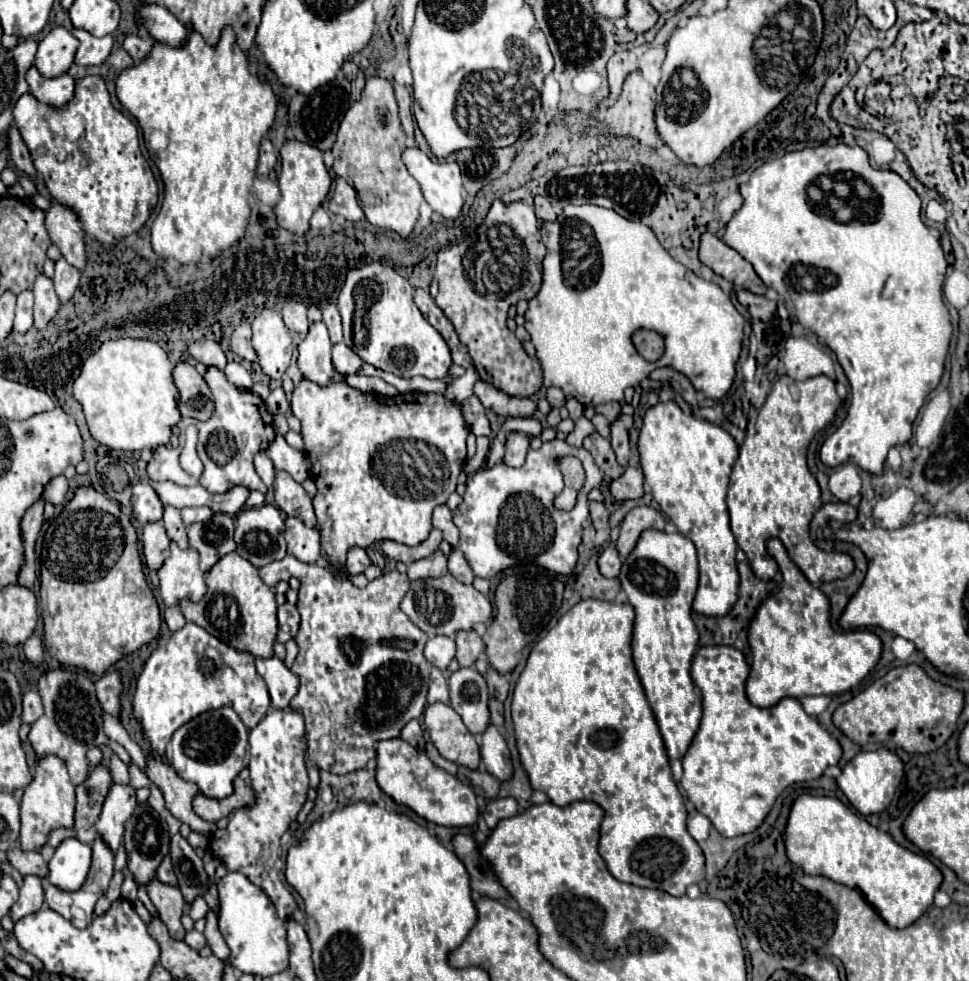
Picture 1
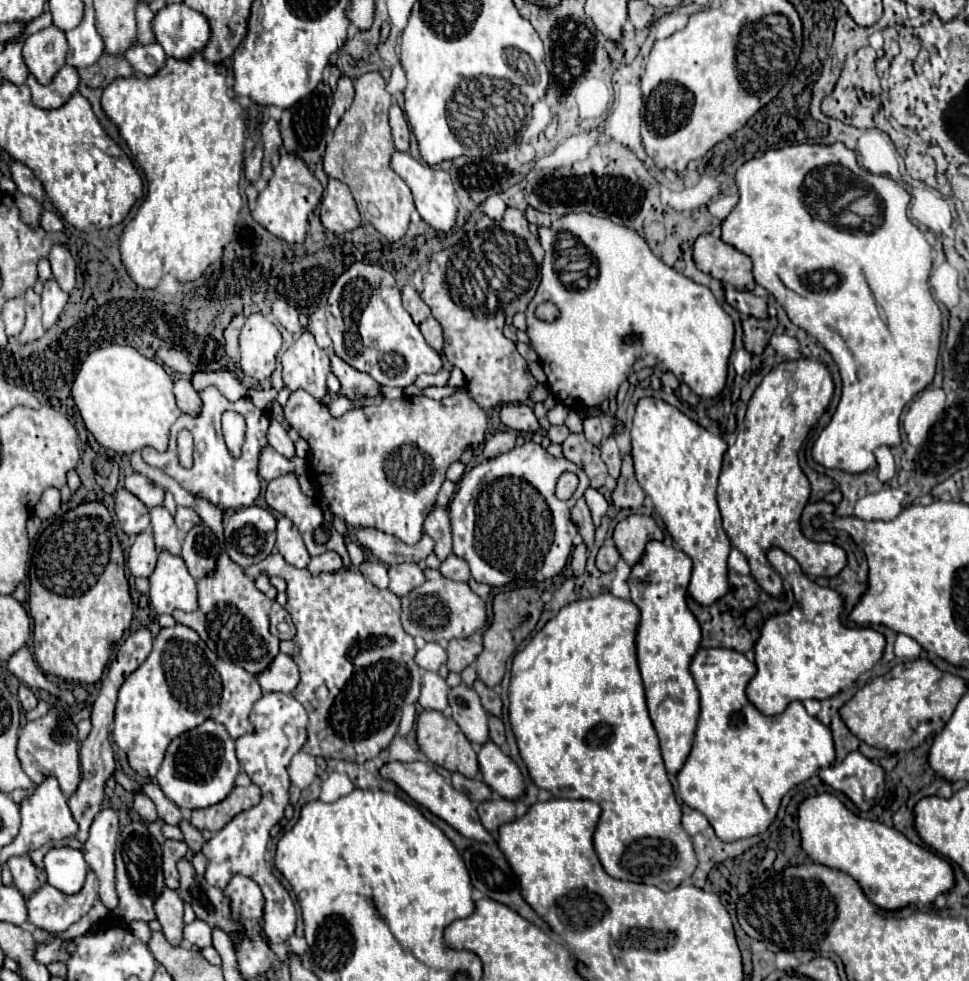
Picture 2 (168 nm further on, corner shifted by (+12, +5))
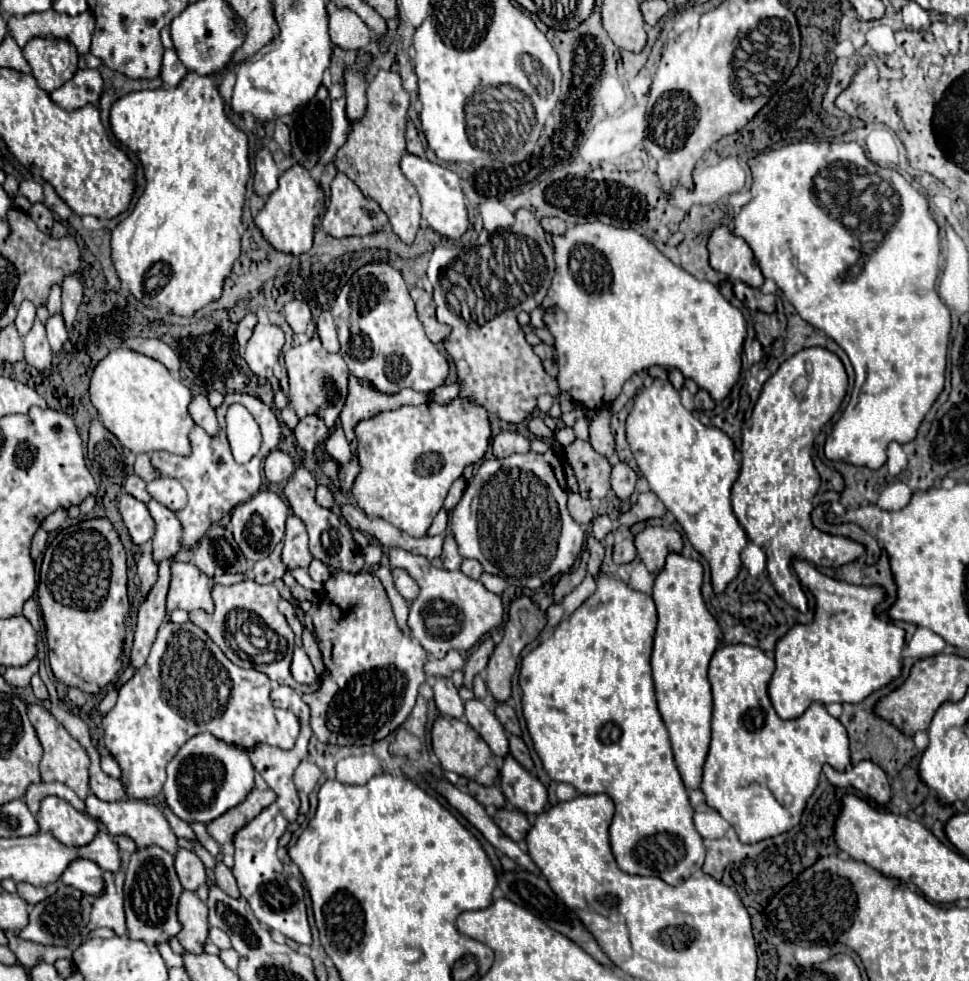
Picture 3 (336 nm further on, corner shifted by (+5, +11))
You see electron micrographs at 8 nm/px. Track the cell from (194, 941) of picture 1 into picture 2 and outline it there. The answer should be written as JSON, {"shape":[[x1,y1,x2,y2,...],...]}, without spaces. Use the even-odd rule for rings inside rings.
{"shape":[[195,918,191,924,187,924,183,928,183,938,185,938,185,942,195,944,199,948,211,946,211,928,209,928,207,922]]}

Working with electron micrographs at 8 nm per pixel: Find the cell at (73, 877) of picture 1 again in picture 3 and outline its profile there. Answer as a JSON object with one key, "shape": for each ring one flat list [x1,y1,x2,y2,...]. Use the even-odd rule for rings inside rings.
{"shape":[[76,860,76,864,70,864,62,876,62,882,90,896,100,896,104,892,102,868,90,860]]}

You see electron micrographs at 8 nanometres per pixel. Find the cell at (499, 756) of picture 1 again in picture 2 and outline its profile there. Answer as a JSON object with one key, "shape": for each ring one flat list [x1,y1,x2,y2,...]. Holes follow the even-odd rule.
{"shape":[[487,740,479,748,479,772,491,790,499,792,503,798,517,800,525,792,523,776,517,764,493,742]]}

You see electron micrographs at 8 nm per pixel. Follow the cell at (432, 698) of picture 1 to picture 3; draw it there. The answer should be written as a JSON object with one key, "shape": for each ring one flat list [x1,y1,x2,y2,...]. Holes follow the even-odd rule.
{"shape":[[436,678,434,700,442,716,458,718,458,720,464,718,464,702,460,700,458,690,450,678]]}

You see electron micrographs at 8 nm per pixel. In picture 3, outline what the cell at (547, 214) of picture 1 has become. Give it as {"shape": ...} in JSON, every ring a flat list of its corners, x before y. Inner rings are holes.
{"shape":[[544,218,542,220,542,228,548,232,548,234,564,234,566,232,566,224,560,220,560,218]]}

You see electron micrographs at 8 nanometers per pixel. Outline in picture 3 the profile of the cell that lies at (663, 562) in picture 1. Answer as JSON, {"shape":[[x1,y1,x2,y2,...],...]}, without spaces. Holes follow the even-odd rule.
{"shape":[[668,554,664,570,656,576,652,598,658,608,658,628,652,652,652,674,658,696,658,710,668,728,674,760,688,790,700,788,702,768,710,746,712,692,708,662,722,642,722,630,702,600,702,564]]}

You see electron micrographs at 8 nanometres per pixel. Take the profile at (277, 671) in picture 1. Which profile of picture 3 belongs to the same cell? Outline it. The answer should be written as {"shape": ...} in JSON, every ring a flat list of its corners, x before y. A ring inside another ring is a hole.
{"shape":[[296,648,296,650,294,650,294,658,292,658,292,676,294,676,294,680,300,682,300,684,312,684,312,682,316,682,314,666,312,666,310,658,306,656,304,648]]}

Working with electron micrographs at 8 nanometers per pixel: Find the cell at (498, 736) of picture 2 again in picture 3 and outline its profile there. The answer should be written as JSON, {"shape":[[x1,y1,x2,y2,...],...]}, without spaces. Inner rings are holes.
{"shape":[[510,736,510,754,512,754,512,758,518,760,518,764,522,764,526,770,532,770,532,768,534,768,534,762,532,762,532,758,530,758,530,754,528,754,528,748,526,748,526,744,524,744,522,738]]}

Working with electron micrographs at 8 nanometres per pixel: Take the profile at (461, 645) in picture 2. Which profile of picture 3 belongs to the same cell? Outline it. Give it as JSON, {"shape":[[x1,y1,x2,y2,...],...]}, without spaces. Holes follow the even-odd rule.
{"shape":[[486,638,474,652,472,656,466,660,466,668,464,668,464,686,466,688,472,688,472,682,474,682,474,676,484,672,488,660,490,660,490,654,494,652,494,640,492,638]]}

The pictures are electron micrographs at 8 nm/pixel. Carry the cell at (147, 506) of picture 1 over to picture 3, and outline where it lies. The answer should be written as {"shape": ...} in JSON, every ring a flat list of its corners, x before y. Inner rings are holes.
{"shape":[[122,494,120,502,118,502,118,510,124,520,124,526,130,532,132,544,144,546,152,538,152,532,154,532,152,516,150,516,146,504,132,500,132,496,128,496,128,494]]}

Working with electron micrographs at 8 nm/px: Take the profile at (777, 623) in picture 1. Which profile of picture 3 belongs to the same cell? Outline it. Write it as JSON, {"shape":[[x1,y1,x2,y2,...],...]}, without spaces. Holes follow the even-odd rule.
{"shape":[[794,560,800,582,816,598,812,624,798,624,776,644,776,672,768,694,782,720,794,720,812,702,858,704,872,692,888,686,902,672,902,650,906,632,892,622,880,620,876,606,884,602,882,586,856,586,820,574,810,562]]}

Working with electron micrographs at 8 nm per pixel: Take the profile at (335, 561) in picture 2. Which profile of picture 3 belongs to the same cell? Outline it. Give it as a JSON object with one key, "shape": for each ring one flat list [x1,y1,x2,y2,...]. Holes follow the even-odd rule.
{"shape":[[312,560,312,564,308,566,308,576,314,582,322,584,322,582,326,582,330,578,330,572,328,572,328,568,324,568,324,564,320,564,320,560]]}

